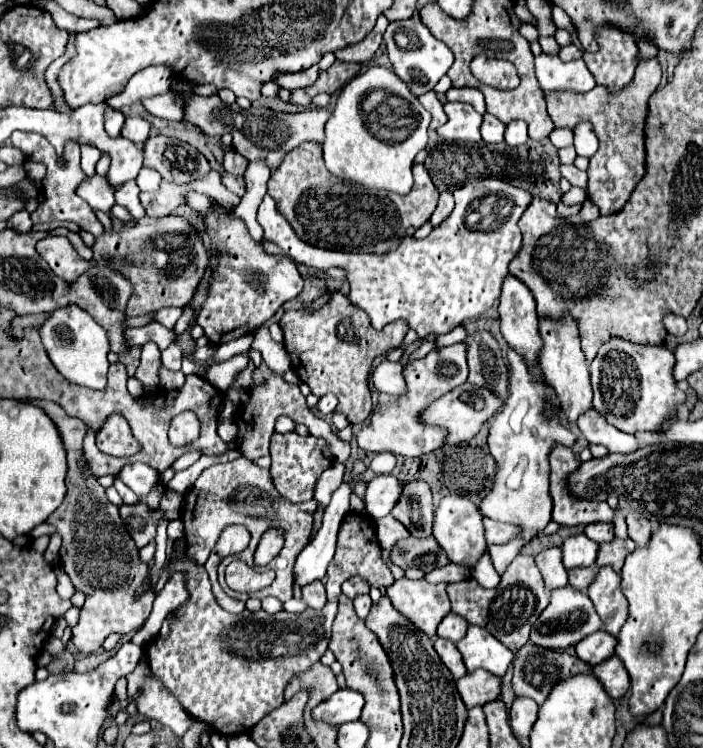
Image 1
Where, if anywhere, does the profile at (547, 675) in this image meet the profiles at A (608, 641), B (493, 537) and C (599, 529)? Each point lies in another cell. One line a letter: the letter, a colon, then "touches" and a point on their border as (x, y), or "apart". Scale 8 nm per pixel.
A: touches (583, 661)
B: apart
C: apart

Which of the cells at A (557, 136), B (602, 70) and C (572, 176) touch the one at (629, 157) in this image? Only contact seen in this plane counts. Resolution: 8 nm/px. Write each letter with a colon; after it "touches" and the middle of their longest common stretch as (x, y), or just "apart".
A: touches (564, 127)
B: touches (622, 87)
C: touches (587, 179)

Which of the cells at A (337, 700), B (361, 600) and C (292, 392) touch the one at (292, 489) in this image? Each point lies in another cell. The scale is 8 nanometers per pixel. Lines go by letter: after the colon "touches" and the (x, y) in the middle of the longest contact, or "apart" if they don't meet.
A: apart
B: apart
C: touches (327, 443)

